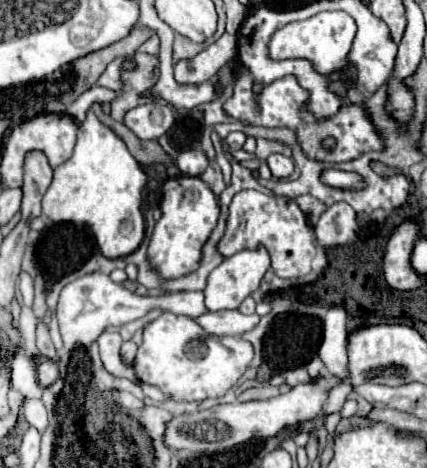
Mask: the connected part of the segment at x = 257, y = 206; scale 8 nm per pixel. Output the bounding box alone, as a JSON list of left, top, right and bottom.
[217,190,317,278]

